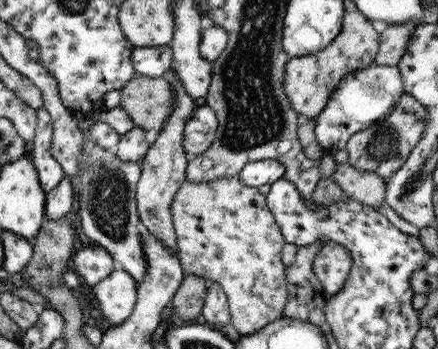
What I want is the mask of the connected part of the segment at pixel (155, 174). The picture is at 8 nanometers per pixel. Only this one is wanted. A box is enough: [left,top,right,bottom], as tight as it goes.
[135,70,195,253]

